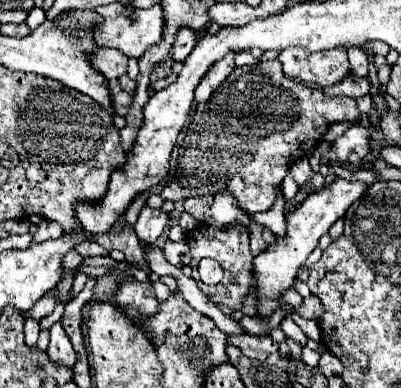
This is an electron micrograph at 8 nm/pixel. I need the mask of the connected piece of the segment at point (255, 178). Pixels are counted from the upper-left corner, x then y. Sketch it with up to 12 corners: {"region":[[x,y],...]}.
{"region":[[236,67],[196,113],[160,197],[268,211],[356,99]]}

